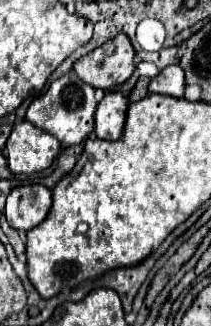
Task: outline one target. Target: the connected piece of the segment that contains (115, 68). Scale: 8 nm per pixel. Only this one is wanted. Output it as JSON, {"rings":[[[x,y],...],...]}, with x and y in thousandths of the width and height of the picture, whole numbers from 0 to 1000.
{"rings":[[[550,107],[502,138],[351,193],[351,224],[445,273],[521,273],[578,261],[645,212],[635,144],[597,107]]]}

